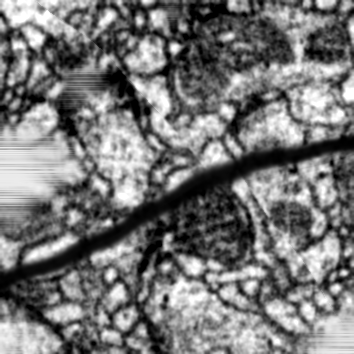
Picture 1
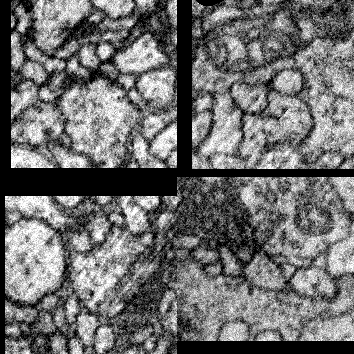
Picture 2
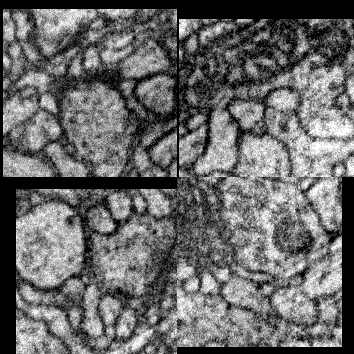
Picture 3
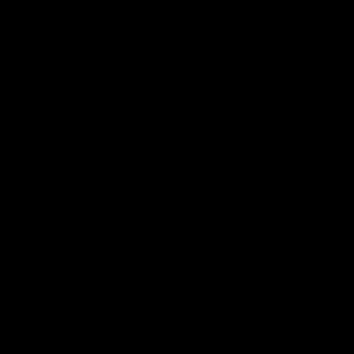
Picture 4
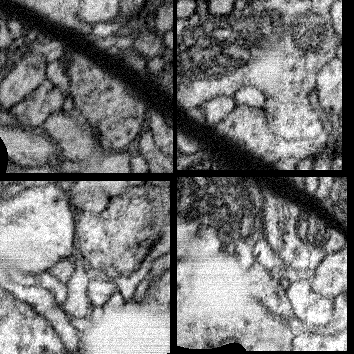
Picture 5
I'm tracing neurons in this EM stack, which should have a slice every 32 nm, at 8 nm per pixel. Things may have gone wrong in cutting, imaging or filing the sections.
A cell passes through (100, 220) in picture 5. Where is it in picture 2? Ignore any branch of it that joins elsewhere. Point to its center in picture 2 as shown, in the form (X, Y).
(95, 277)

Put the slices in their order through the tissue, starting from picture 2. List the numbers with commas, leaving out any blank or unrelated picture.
2, 3, 5, 1

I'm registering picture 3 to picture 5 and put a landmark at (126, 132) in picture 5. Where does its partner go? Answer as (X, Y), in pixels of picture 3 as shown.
(113, 172)

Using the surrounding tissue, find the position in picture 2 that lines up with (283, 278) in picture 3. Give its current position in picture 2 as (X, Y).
(305, 261)

